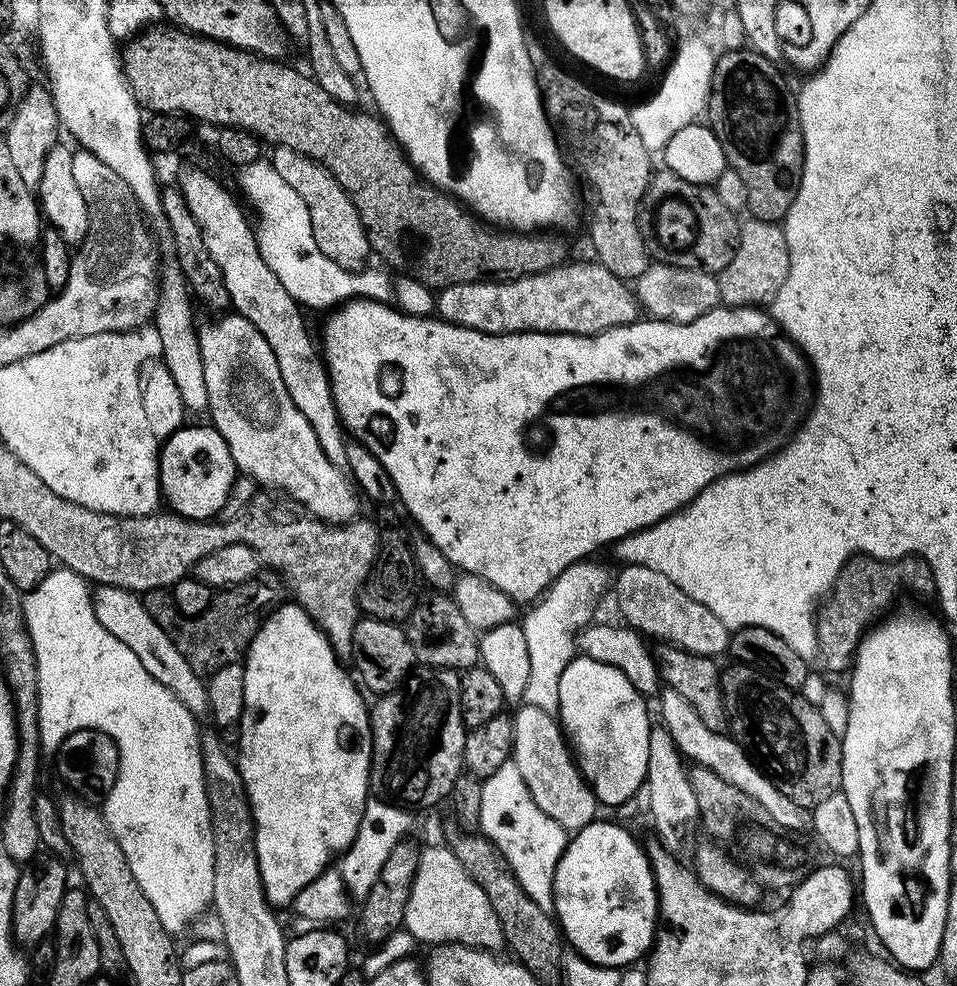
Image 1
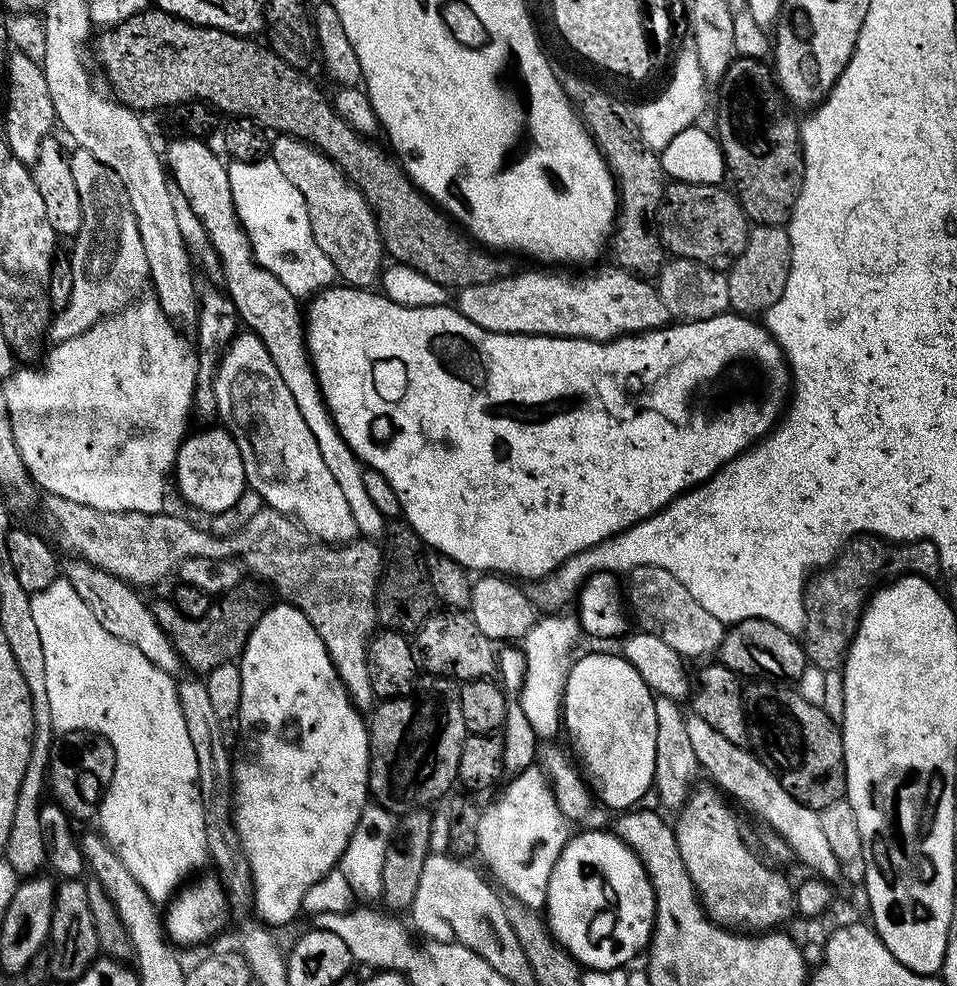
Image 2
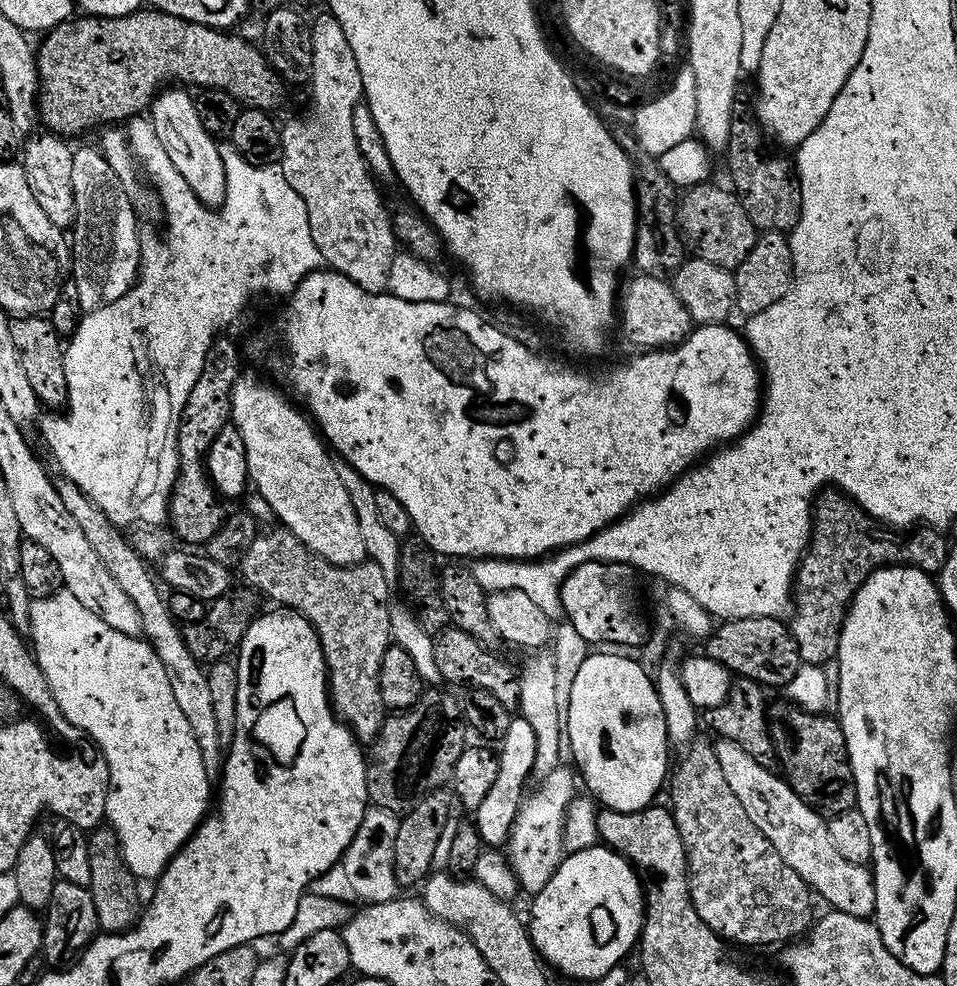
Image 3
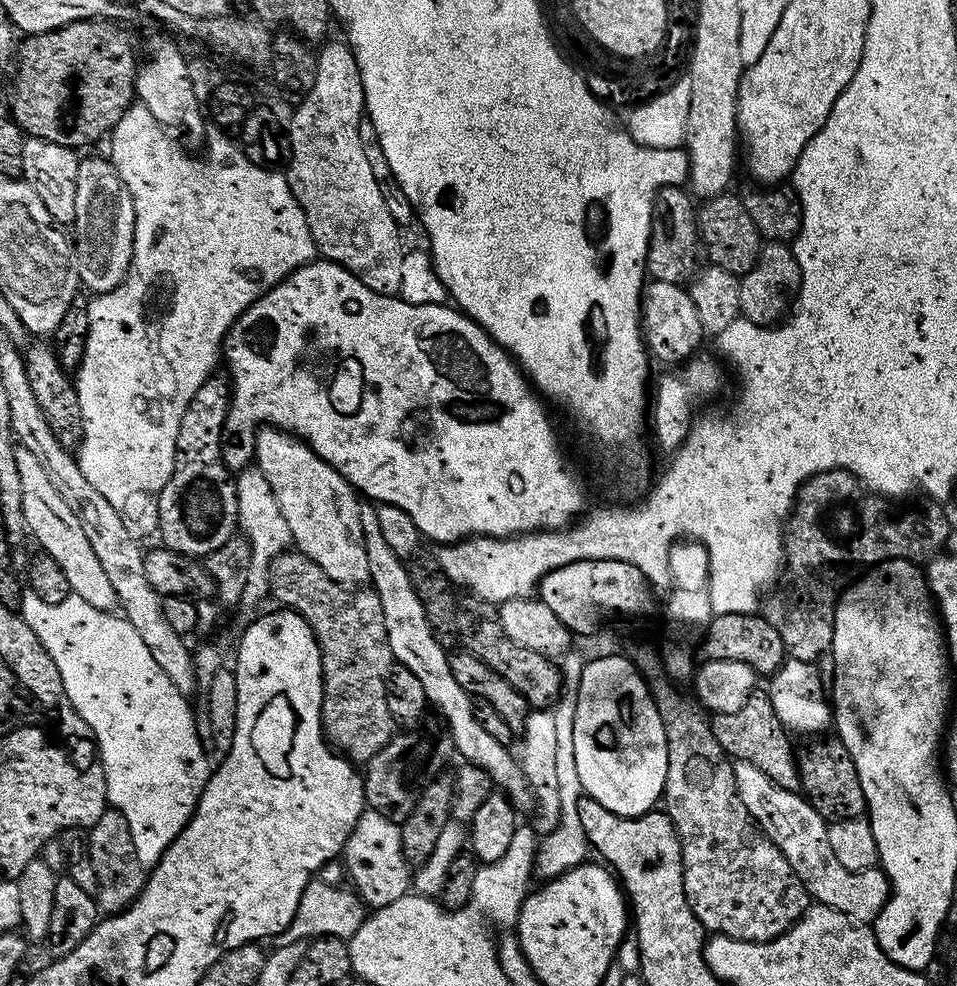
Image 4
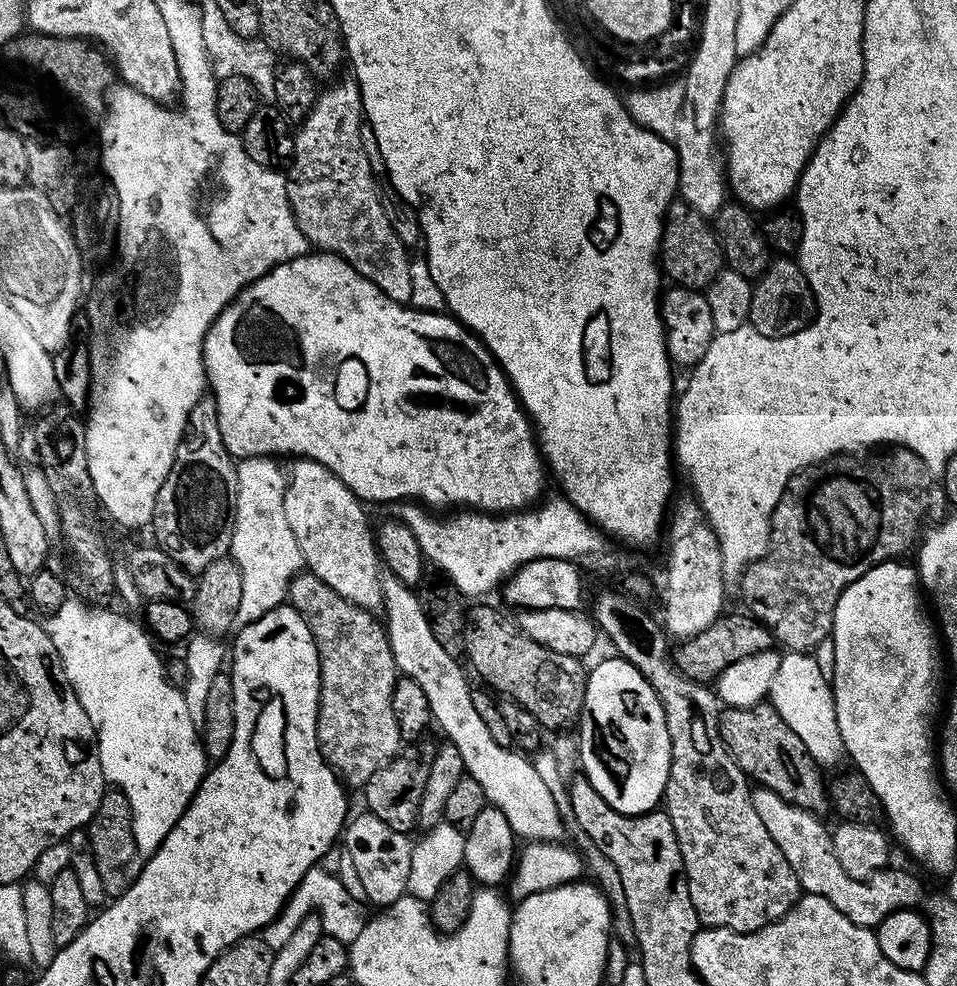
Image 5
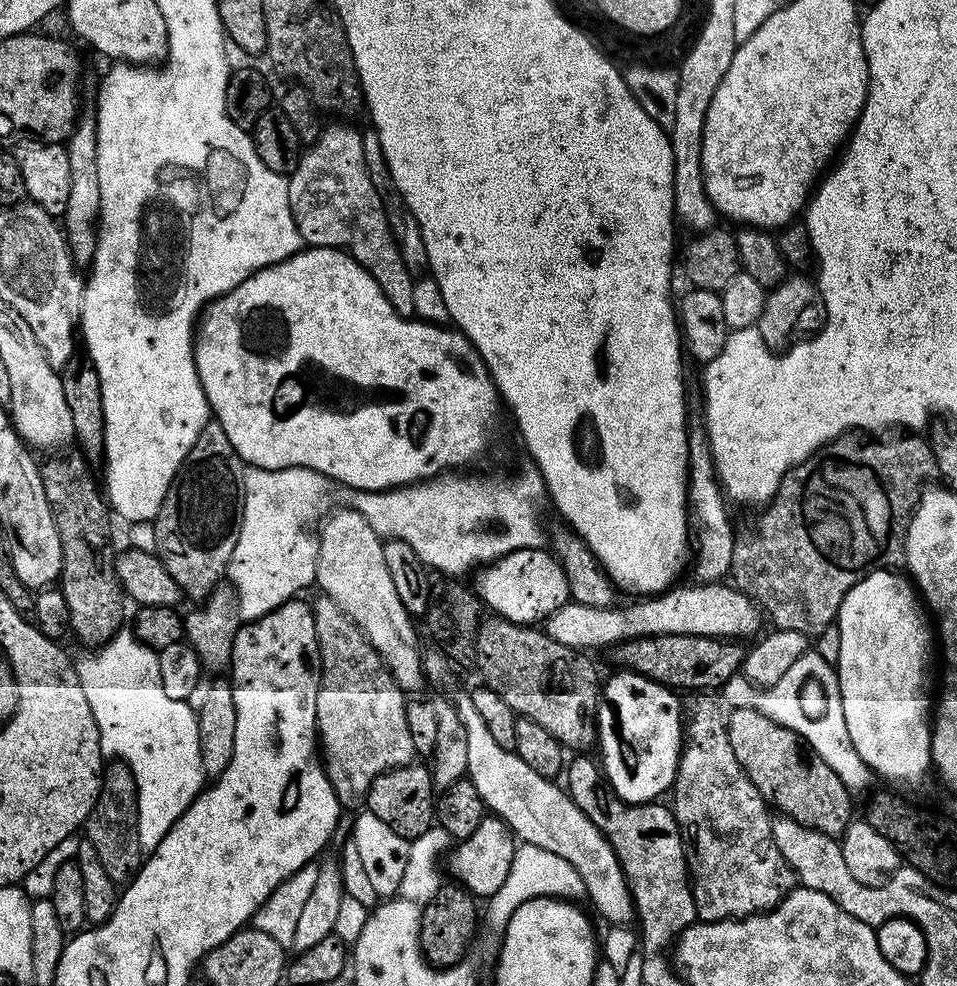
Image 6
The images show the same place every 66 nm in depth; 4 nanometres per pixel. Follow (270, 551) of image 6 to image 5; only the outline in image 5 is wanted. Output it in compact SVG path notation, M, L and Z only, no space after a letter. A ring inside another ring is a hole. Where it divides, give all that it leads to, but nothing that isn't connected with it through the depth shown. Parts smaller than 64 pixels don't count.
M246 456L236 465L236 521L230 556L236 561L242 576L242 600L236 618L236 624L240 626L254 622L262 618L262 614L281 607L288 599L290 582L305 567L304 555L300 553L300 547L284 513L286 472L275 463L275 459L266 456Z

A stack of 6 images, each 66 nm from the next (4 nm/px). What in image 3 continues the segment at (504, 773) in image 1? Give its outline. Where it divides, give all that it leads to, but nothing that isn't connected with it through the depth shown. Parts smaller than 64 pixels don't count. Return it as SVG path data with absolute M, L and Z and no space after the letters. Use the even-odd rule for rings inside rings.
M556 765L551 771L545 773L542 790L531 795L529 793L525 797L506 843L506 850L508 850L506 856L515 871L517 883L530 896L542 890L564 857L564 811L568 808L570 798L576 794L575 773L571 767L568 769L565 766L567 765Z

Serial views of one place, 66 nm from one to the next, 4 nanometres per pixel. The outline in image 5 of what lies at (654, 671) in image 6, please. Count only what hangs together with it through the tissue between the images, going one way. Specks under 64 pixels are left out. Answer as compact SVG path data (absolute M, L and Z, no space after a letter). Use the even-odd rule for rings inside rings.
M721 614L697 636L681 639L674 648L674 665L677 671L694 682L711 685L722 674L722 670L726 670L734 662L742 662L742 658L750 658L750 654L769 651L773 647L774 637L768 627L751 614L743 615Z

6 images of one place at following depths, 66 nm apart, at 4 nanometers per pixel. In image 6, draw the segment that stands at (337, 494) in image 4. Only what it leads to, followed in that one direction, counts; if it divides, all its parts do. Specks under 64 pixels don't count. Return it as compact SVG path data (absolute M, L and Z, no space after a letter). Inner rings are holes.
M351 506L343 507L337 512L329 511L319 525L315 587L338 602L340 609L364 631L364 637L374 646L387 675L397 686L408 694L419 693L416 691L426 684L422 652L416 649L413 619L406 606L402 606L402 598L398 598L398 590L394 590L394 582L390 579L386 557L382 554L384 540L360 512Z

